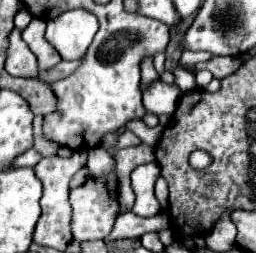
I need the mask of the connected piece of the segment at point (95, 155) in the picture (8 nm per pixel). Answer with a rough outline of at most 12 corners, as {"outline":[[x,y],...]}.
{"outline":[[106,149],[88,153],[92,175],[104,175],[116,161]]}

